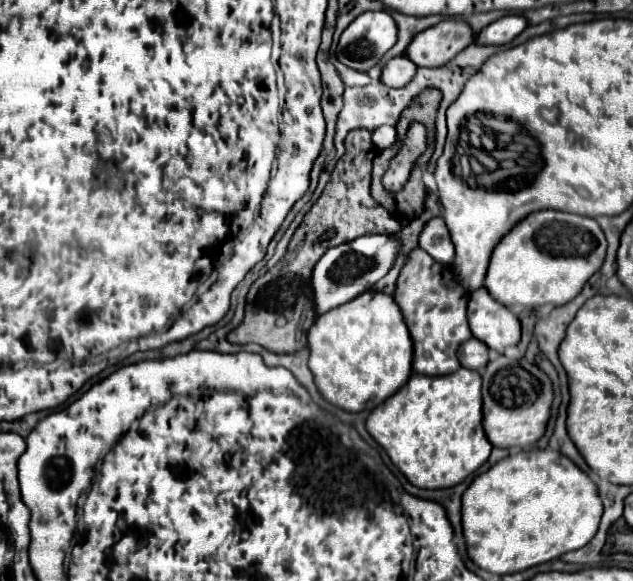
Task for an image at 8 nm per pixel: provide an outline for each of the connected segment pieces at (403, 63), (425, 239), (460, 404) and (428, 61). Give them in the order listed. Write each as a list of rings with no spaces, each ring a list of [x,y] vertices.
[[[400,55],[398,59],[390,59],[382,71],[382,83],[388,87],[404,87],[416,75],[416,65],[406,57]]]
[[[442,217],[430,219],[426,223],[420,235],[420,247],[442,265],[450,265],[454,261],[454,245]]]
[[[464,367],[438,377],[412,375],[400,391],[370,413],[366,429],[412,485],[454,487],[474,473],[492,451],[482,427],[480,385],[480,373]]]
[[[444,19],[422,31],[422,35],[416,35],[406,55],[410,55],[418,67],[440,67],[474,43],[474,39],[476,35],[466,21]]]

